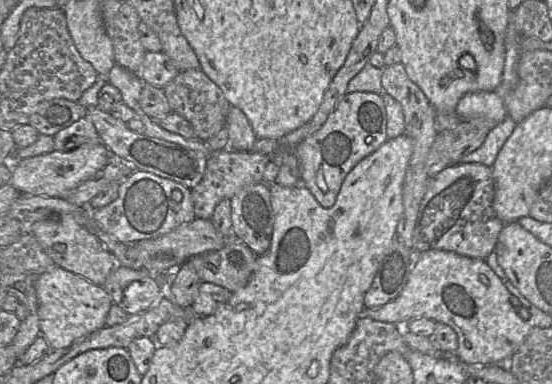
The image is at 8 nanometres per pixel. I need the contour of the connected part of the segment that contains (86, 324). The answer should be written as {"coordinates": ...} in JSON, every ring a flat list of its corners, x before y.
{"coordinates":[[55,265,35,277,34,287,38,300,40,334,45,337,51,351,70,347,74,342,103,328,113,305,103,286]]}

